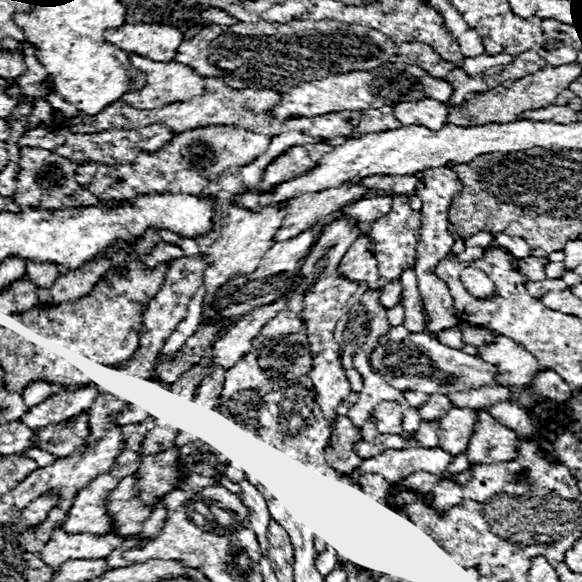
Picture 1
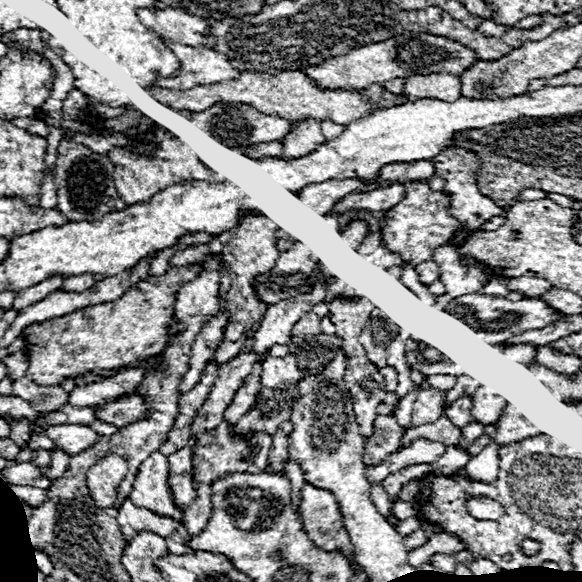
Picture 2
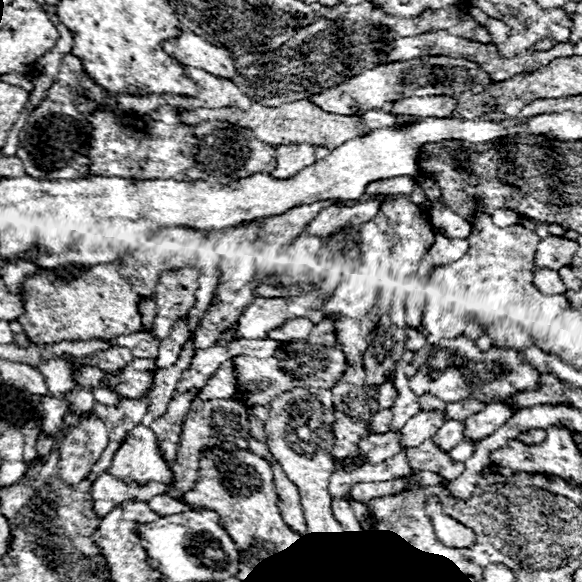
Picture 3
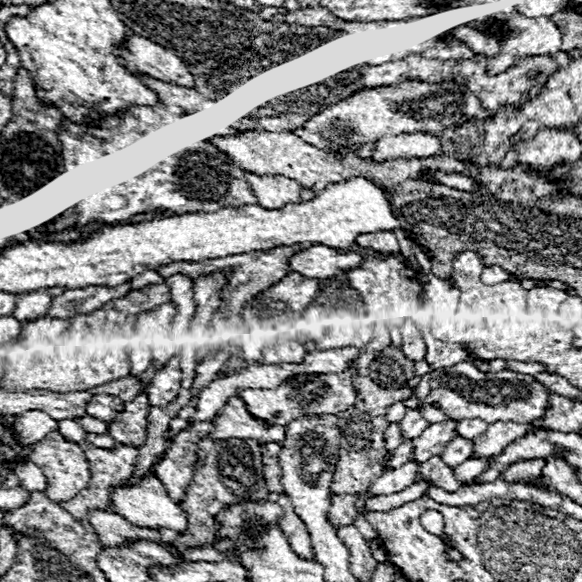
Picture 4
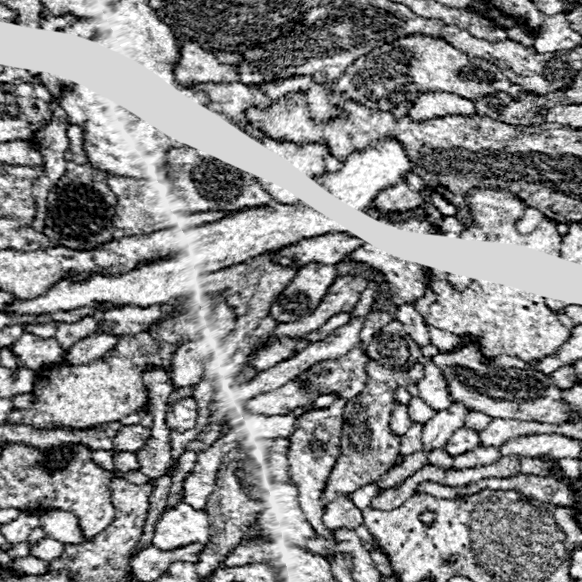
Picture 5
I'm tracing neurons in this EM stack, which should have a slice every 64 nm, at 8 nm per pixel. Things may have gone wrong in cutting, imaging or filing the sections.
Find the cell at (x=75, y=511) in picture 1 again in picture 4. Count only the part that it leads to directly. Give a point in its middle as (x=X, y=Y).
(x=151, y=506)

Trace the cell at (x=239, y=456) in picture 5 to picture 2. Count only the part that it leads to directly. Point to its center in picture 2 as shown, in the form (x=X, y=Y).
(x=217, y=455)

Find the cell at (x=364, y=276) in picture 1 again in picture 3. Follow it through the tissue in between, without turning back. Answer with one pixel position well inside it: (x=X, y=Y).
(x=355, y=298)

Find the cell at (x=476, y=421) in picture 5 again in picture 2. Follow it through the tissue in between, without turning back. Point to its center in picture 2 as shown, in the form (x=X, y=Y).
(x=465, y=385)

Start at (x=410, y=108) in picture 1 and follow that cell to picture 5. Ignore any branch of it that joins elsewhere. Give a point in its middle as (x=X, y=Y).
(x=428, y=106)

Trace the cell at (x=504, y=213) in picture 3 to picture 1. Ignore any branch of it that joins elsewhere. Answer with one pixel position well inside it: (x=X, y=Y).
(x=483, y=240)

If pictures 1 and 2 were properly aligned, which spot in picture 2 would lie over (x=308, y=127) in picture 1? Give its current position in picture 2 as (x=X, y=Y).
(x=323, y=106)

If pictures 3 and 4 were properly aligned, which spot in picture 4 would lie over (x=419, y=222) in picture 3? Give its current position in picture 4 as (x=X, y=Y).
(x=410, y=279)

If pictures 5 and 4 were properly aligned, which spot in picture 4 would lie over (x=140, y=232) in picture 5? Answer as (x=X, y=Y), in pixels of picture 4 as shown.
(x=103, y=211)

